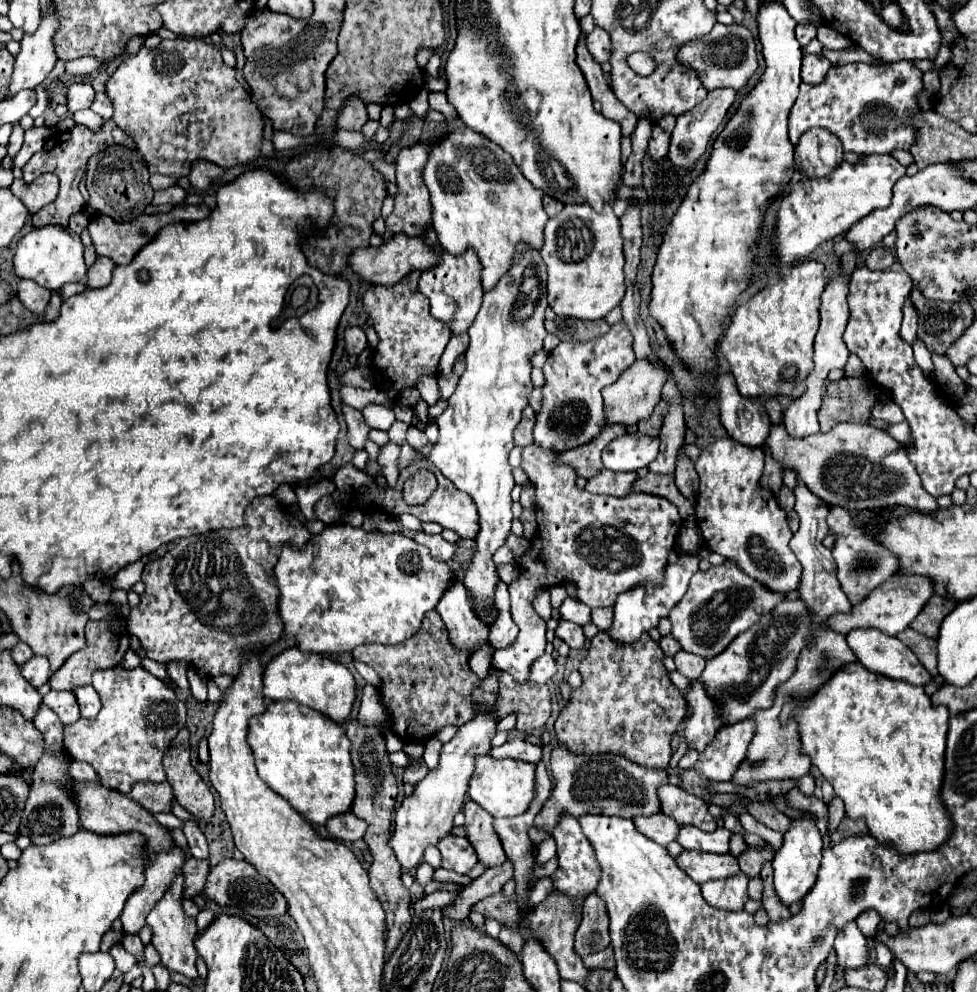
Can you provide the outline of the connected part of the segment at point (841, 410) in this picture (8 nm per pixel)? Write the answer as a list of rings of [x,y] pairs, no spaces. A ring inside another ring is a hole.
[[[865,376],[841,378],[839,382],[827,380],[827,394],[819,410],[821,432],[831,430],[839,422],[865,424],[871,418],[875,398],[875,386]]]

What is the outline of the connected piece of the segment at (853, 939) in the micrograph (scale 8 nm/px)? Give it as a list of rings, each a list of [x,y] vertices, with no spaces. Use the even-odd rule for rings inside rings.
[[[851,922],[839,932],[835,938],[835,952],[839,958],[839,966],[843,968],[861,968],[869,964],[867,938],[859,932],[857,924]]]

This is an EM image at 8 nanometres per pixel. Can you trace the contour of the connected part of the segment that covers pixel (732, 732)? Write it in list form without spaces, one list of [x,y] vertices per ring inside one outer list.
[[[741,720],[739,724],[731,724],[729,728],[721,728],[715,736],[715,740],[705,748],[705,752],[699,756],[699,762],[687,770],[681,778],[683,778],[683,788],[695,796],[703,796],[703,792],[711,792],[707,786],[705,786],[705,778],[709,780],[717,780],[717,782],[723,782],[723,780],[729,780],[733,776],[733,772],[737,770],[739,762],[745,758],[745,750],[749,746],[749,740],[755,732],[755,726],[751,720]]]

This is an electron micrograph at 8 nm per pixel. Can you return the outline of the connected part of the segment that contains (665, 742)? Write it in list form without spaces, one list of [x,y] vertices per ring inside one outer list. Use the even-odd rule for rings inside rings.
[[[599,632],[595,638],[591,638],[589,652],[579,666],[583,686],[571,692],[571,700],[561,710],[555,724],[559,742],[563,742],[575,754],[611,752],[621,754],[639,766],[665,770],[673,754],[671,736],[677,732],[677,726],[685,716],[685,700],[669,680],[669,672],[661,660],[663,650],[659,648],[659,642],[655,642],[647,632],[635,644],[615,644],[607,632]]]

